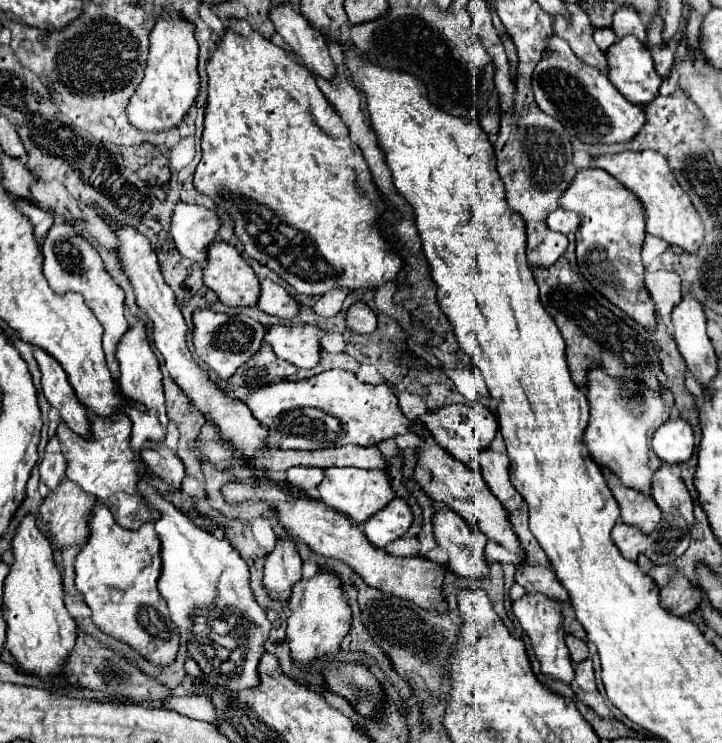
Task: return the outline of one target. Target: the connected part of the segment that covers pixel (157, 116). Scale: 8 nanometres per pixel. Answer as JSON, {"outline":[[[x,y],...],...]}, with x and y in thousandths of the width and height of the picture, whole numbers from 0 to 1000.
{"outline":[[[240,15],[231,17],[229,26],[217,28],[209,44],[201,104],[176,144],[176,160],[179,166],[184,166],[184,171],[206,179],[245,171],[253,163],[276,128],[278,109],[273,98],[273,71],[276,63],[270,52],[270,34],[259,31]]]}

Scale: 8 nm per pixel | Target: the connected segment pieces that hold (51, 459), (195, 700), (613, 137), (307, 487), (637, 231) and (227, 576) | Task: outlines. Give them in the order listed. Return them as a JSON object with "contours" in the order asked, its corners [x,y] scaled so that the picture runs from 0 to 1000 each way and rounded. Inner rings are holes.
{"contours":[[[[76,588],[68,591],[65,602],[62,602],[62,615],[54,626],[54,639],[57,639],[57,647],[68,655],[68,658],[76,658],[84,653],[84,647],[90,645],[90,629],[93,629],[93,620],[82,604],[82,594]]],[[[256,933],[253,938],[248,935],[240,935],[234,938],[234,943],[226,949],[226,952],[237,952],[242,954],[245,960],[256,962],[256,965],[265,965],[265,968],[273,968],[273,970],[284,970],[284,973],[292,973],[295,962],[298,962],[298,954],[289,952],[289,941],[287,938],[273,938],[270,933]]],[[[763,47],[760,55],[760,71],[755,74],[755,96],[738,96],[735,104],[735,117],[741,125],[741,139],[747,141],[747,147],[763,157],[771,157],[774,166],[785,174],[791,174],[791,179],[805,190],[805,192],[860,192],[860,190],[871,190],[877,182],[885,179],[885,174],[893,166],[893,149],[888,141],[877,141],[871,139],[841,106],[838,98],[832,98],[830,93],[821,93],[810,85],[805,85],[796,71],[791,69],[791,63],[771,47]]],[[[403,629],[395,637],[395,645],[403,655],[420,658],[431,669],[439,669],[439,653],[447,645],[447,631],[439,631],[439,629]]],[[[799,227],[794,246],[780,257],[774,276],[802,289],[799,357],[807,373],[849,410],[860,413],[885,437],[907,440],[907,416],[891,381],[888,327],[893,316],[893,289],[888,273],[835,227]]],[[[195,645],[190,661],[206,682],[220,688],[215,715],[223,728],[226,766],[217,790],[234,814],[237,836],[248,844],[259,879],[295,919],[320,930],[353,925],[359,919],[356,892],[367,879],[364,868],[373,857],[375,838],[350,803],[339,752],[314,725],[301,725],[267,704],[259,690],[234,677],[204,645]]]]}

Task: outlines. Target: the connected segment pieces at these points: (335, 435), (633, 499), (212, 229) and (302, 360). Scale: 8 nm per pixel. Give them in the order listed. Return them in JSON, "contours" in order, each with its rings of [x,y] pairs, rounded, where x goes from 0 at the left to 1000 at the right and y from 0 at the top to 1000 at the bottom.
{"contours":[[[[458,497],[428,510],[417,513],[386,513],[348,526],[339,534],[339,545],[348,550],[350,561],[373,577],[370,599],[378,604],[453,604],[453,602],[475,602],[475,599],[522,599],[530,591],[547,588],[550,583],[569,580],[566,564],[555,556],[550,545],[550,534],[536,518],[508,518],[500,515],[486,499]]],[[[835,631],[835,639],[841,642],[841,653],[857,677],[860,701],[885,709],[888,717],[904,717],[916,701],[916,685],[910,677],[904,677],[902,669],[866,655],[852,639],[846,639],[846,634]]],[[[248,271],[234,308],[242,332],[253,346],[284,354],[284,332],[298,322],[303,308],[301,284]]],[[[378,437],[367,448],[384,480],[403,486],[414,497],[431,497],[442,489],[442,456],[447,445],[436,437]]]]}

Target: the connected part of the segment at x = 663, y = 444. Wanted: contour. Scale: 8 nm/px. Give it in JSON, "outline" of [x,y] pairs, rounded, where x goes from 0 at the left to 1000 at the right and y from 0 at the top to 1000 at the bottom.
{"outline":[[[946,564],[921,567],[904,585],[902,602],[907,612],[918,623],[946,623],[960,612],[963,604],[963,588],[960,577]]]}

